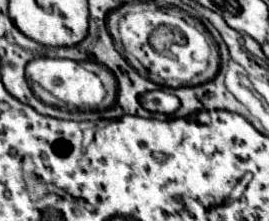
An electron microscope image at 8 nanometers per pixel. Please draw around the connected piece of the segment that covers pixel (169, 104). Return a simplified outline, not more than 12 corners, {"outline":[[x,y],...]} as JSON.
{"outline":[[147,91],[145,109],[173,115],[179,99],[165,91]]}

